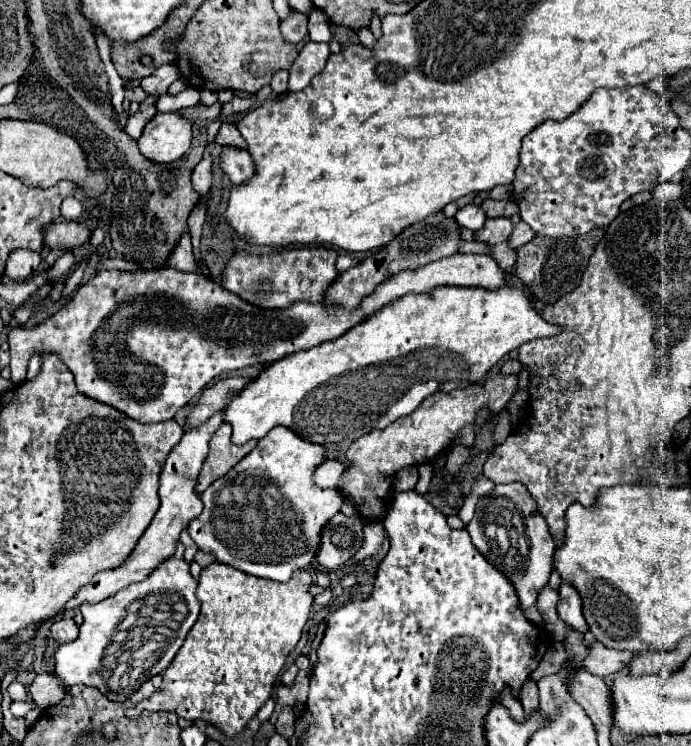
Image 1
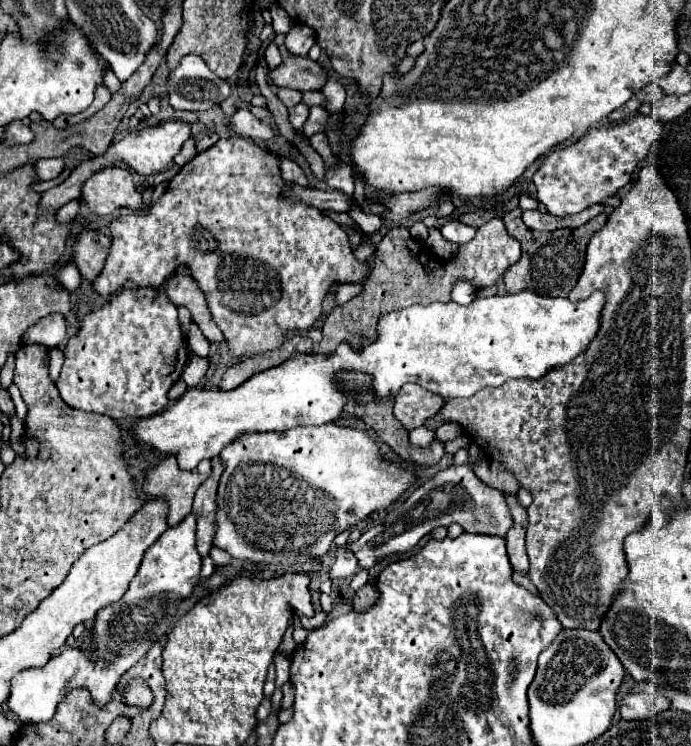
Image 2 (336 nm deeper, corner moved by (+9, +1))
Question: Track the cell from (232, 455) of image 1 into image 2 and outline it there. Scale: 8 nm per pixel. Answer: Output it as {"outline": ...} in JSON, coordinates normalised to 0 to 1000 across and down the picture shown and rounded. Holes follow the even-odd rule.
{"outline":[[[249,609],[214,633],[205,657],[217,668],[243,670],[243,676],[246,676],[243,702],[252,705],[275,689],[281,662],[284,662],[287,651],[304,638],[304,630],[307,630],[304,617],[292,619],[281,630],[263,630],[255,619],[255,611]]]}

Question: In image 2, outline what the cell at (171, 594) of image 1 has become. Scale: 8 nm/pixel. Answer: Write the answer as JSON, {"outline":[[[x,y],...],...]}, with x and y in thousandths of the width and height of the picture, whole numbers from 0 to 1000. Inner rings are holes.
{"outline":[[[272,689],[258,705],[243,708],[217,732],[217,737],[211,737],[185,794],[171,807],[162,807],[139,823],[130,869],[98,866],[84,879],[72,882],[69,890],[20,906],[12,936],[14,952],[23,954],[32,968],[69,968],[81,954],[81,944],[104,922],[124,922],[133,941],[142,949],[151,949],[162,938],[174,909],[200,887],[200,882],[211,879],[211,871],[217,871],[223,861],[240,858],[243,847],[249,845],[249,834],[260,820],[260,810],[281,796],[281,788],[289,780],[292,759],[292,748],[284,740],[281,727],[284,692]]]}

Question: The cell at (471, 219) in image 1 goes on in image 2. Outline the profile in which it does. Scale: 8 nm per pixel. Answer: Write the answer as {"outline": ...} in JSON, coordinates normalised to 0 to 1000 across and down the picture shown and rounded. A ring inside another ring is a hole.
{"outline":[[[648,295],[648,298],[637,306],[637,311],[640,311],[640,316],[643,316],[645,322],[660,324],[660,327],[674,327],[674,324],[680,324],[680,322],[686,319],[686,314],[689,314],[689,308],[686,308],[683,303],[674,303],[674,300],[663,298],[663,295]]]}

